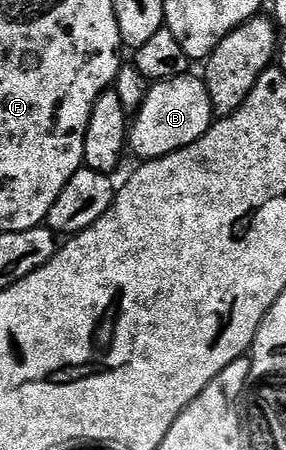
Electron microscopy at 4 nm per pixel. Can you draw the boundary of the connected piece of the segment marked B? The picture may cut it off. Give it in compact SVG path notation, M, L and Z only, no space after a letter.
M185 72L179 78L153 82L142 108L135 111L128 131L127 149L137 154L137 159L147 160L170 156L198 140L212 127L214 115L212 101L203 77Z

